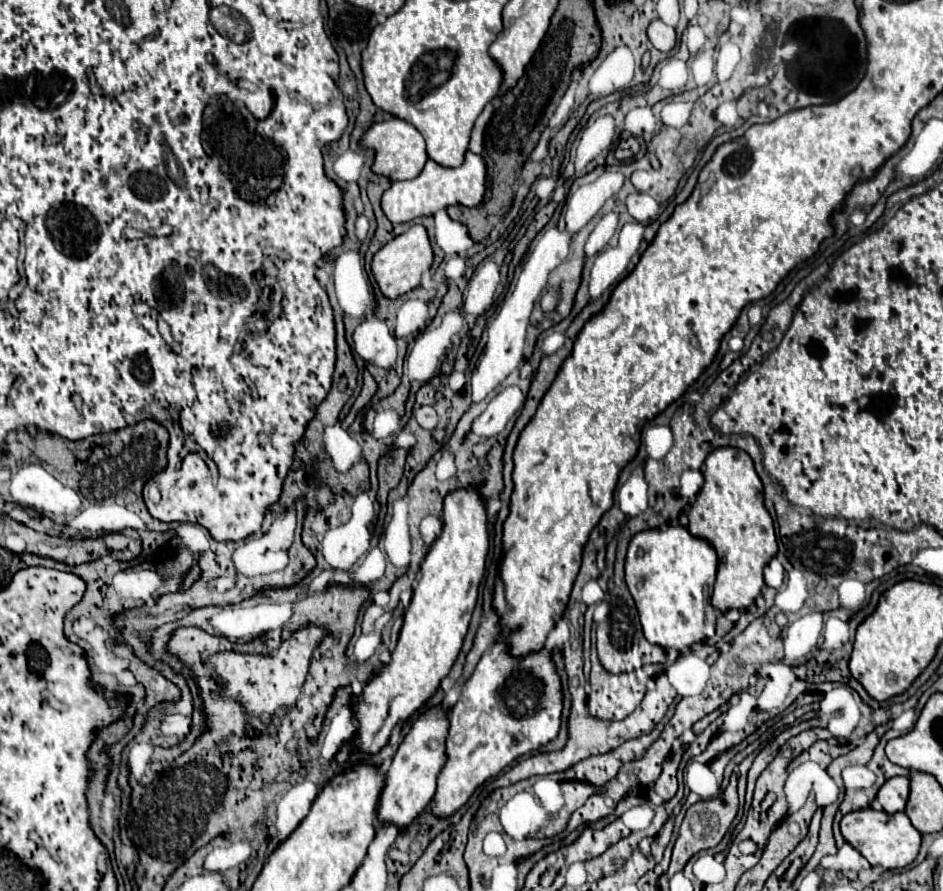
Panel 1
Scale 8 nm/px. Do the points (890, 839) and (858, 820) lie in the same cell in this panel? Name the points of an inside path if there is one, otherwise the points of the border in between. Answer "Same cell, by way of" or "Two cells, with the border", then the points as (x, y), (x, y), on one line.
Same cell, by way of (871, 836)

